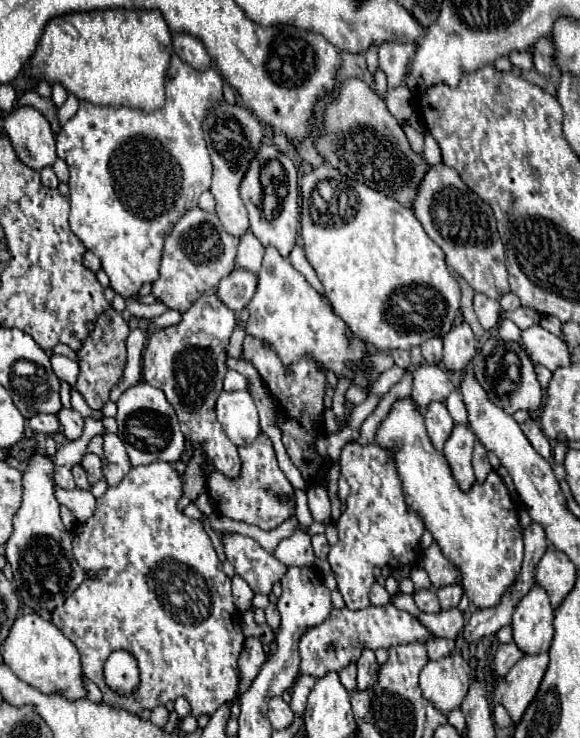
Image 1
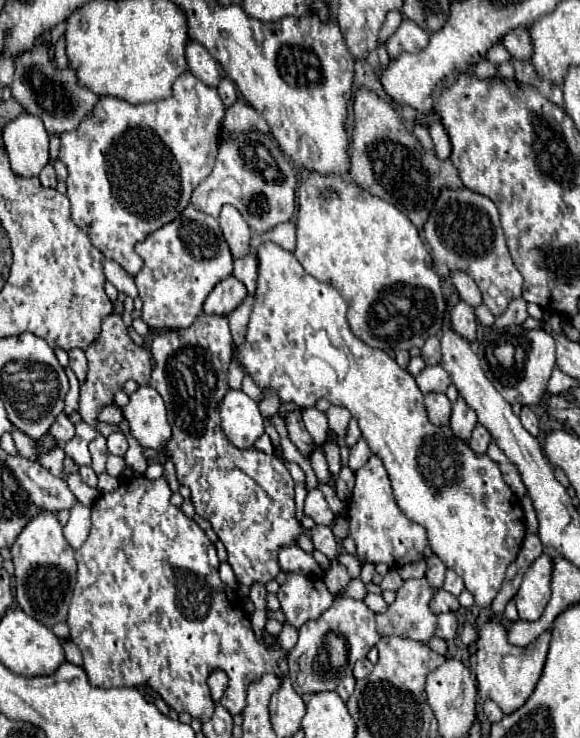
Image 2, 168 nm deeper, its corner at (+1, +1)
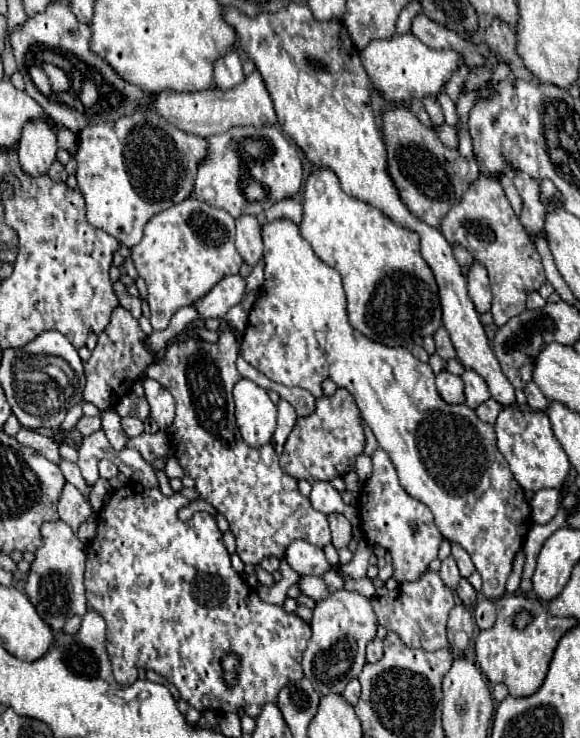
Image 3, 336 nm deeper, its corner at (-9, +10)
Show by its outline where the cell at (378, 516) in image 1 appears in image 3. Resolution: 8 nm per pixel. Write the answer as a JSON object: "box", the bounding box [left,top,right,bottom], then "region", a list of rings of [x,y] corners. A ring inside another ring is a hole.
{"box":[360,449,444,583],"region":[[[376,449],[372,455],[372,475],[360,491],[360,515],[362,527],[372,543],[384,547],[392,555],[394,569],[398,571],[398,583],[416,581],[426,573],[428,563],[436,559],[438,547],[444,537],[434,525],[430,509],[424,503],[412,499],[400,487],[396,469],[384,449]]]}

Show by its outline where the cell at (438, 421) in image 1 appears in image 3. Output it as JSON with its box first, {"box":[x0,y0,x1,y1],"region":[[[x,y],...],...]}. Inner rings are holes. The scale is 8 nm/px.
{"box":[436,371,464,405],"region":[[[442,371],[436,375],[436,387],[438,387],[440,397],[446,403],[450,403],[450,405],[464,403],[464,383],[460,377],[456,377],[448,371]]]}

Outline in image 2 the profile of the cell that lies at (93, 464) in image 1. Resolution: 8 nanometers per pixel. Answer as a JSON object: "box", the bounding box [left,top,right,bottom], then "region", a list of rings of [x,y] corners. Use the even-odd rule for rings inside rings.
{"box":[90,434,108,474],"region":[[[98,434],[90,442],[90,454],[92,454],[92,468],[94,468],[94,472],[96,474],[102,474],[104,472],[104,466],[106,466],[106,456],[108,456],[106,438],[102,434]]]}

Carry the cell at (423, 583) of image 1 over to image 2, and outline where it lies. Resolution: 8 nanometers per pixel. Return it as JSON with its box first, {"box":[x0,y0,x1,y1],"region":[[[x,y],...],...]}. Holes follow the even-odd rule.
{"box":[376,578,436,644],"region":[[[426,578],[420,580],[406,580],[402,588],[396,592],[396,600],[388,606],[384,614],[376,614],[376,630],[380,636],[400,636],[410,638],[416,642],[428,644],[436,630],[436,614],[430,610],[432,600],[432,586],[426,582]]]}

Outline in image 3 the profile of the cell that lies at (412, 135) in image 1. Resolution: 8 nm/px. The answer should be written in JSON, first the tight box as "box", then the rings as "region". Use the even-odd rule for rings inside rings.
{"box":[434,125,458,149],"region":[[[440,125],[440,127],[434,127],[434,131],[436,131],[436,135],[440,137],[440,141],[446,145],[446,147],[450,147],[450,149],[454,149],[456,145],[458,145],[458,137],[456,137],[456,129],[454,127],[450,127],[450,125]]]}

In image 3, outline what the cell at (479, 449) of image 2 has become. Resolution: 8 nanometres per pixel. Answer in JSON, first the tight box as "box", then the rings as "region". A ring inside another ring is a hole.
{"box":[476,399,502,425],"region":[[[488,399],[486,403],[482,403],[482,405],[476,409],[476,413],[478,413],[480,421],[494,425],[494,423],[496,423],[496,417],[498,417],[498,413],[500,413],[500,409],[502,409],[502,407],[500,407],[494,399]]]}

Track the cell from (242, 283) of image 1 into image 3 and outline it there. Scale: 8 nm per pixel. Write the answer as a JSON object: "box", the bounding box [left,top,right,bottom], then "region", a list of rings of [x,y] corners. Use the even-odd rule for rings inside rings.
{"box":[194,275,246,319],"region":[[[226,275],[220,283],[216,283],[206,297],[194,303],[202,317],[218,317],[222,319],[230,307],[238,305],[246,293],[246,281],[242,275]]]}

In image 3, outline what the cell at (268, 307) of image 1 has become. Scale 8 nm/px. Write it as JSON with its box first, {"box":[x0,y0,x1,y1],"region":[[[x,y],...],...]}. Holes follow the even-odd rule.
{"box":[240,219,532,599],"region":[[[278,219],[274,223],[264,223],[262,239],[266,281],[248,317],[248,327],[240,345],[242,357],[274,383],[302,387],[316,399],[322,397],[322,383],[326,379],[334,381],[340,389],[348,389],[378,445],[390,455],[404,491],[432,511],[444,539],[466,549],[476,571],[482,575],[482,593],[488,599],[502,597],[512,571],[512,559],[522,549],[526,533],[532,527],[532,513],[524,489],[512,477],[504,455],[496,449],[494,427],[482,423],[464,403],[446,405],[436,391],[434,373],[428,363],[418,361],[404,347],[380,345],[350,325],[340,273],[314,255],[292,221]]]}

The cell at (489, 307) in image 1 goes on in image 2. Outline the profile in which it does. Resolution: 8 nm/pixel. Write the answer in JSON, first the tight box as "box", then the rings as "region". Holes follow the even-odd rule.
{"box":[448,270,482,308],"region":[[[454,270],[454,272],[450,272],[448,276],[450,276],[450,280],[454,282],[454,286],[456,286],[460,298],[462,298],[464,302],[470,302],[470,306],[474,306],[474,308],[482,302],[482,294],[480,294],[476,282],[474,282],[466,272]]]}

